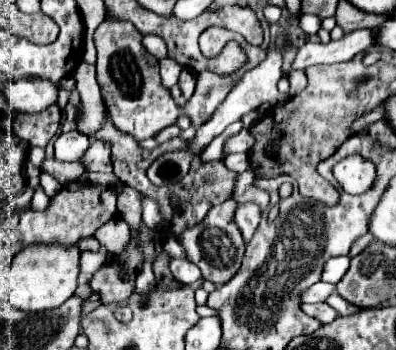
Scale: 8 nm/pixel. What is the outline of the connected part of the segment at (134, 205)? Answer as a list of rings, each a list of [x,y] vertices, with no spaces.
[[[124,185],[124,191],[118,197],[118,213],[126,223],[130,223],[132,229],[138,227],[138,223],[142,221],[140,199],[138,199],[138,193],[132,187]]]

